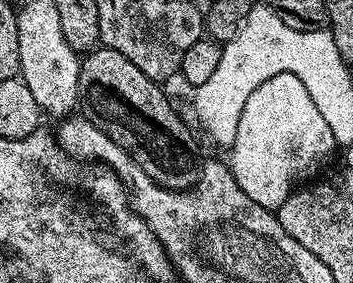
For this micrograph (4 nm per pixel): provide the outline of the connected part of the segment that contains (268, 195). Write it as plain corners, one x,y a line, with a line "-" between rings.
292,73
273,75
245,103
237,135
229,146
231,175
253,203
278,211
297,186
330,159
334,149
337,142
333,131
329,131
325,115
317,111
313,95
305,91
305,83

